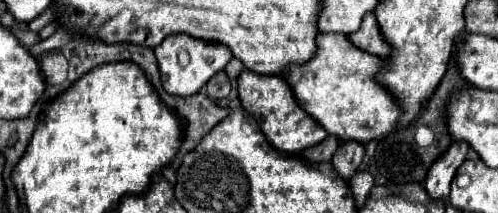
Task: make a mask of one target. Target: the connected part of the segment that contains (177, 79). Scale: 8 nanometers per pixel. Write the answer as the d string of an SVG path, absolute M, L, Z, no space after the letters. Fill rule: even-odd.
M187 35L167 37L161 45L155 47L155 55L159 61L159 73L161 73L163 89L169 95L177 95L177 97L189 97L189 95L195 95L197 91L201 91L201 87L217 71L223 71L223 67L231 59L231 51L225 45L211 45L205 41L195 41L193 37L187 37ZM177 53L179 53L179 61L177 61Z

